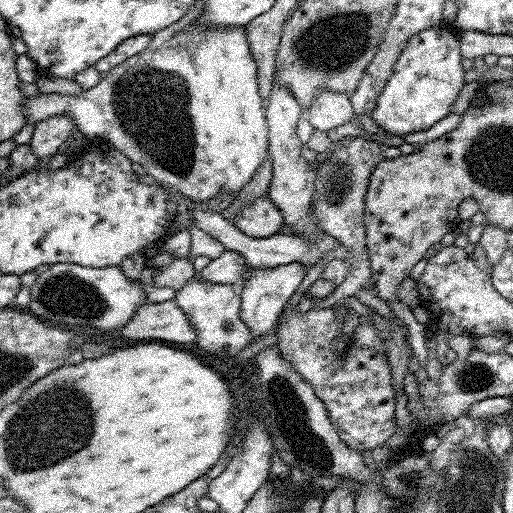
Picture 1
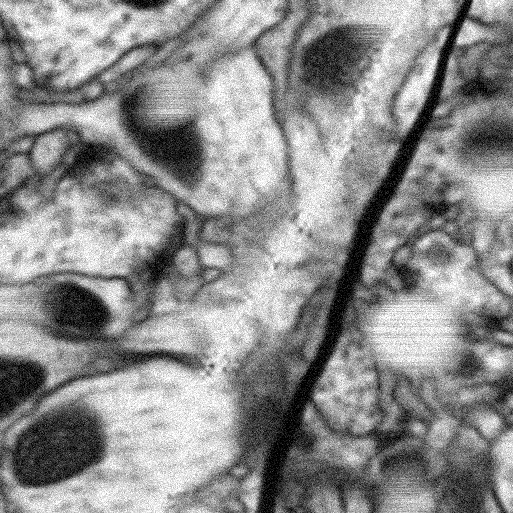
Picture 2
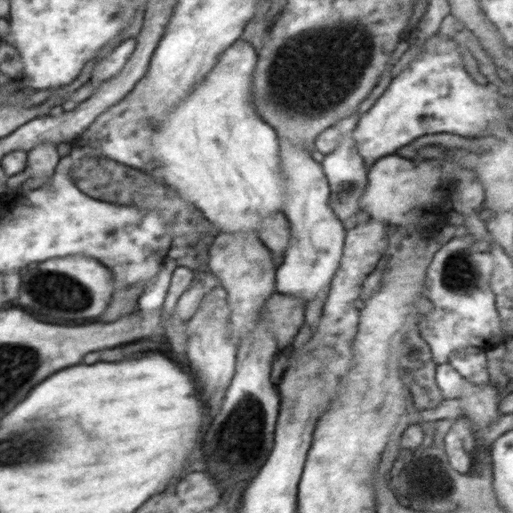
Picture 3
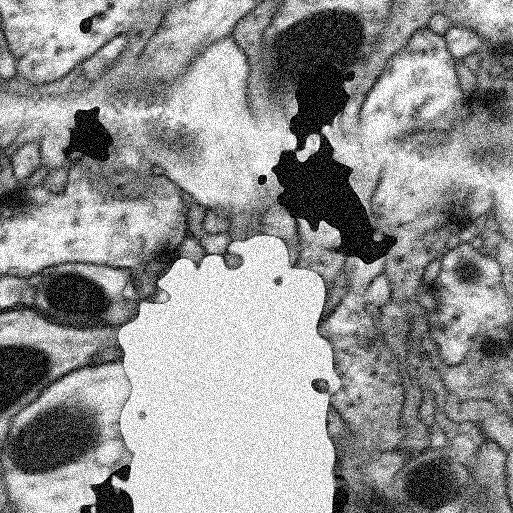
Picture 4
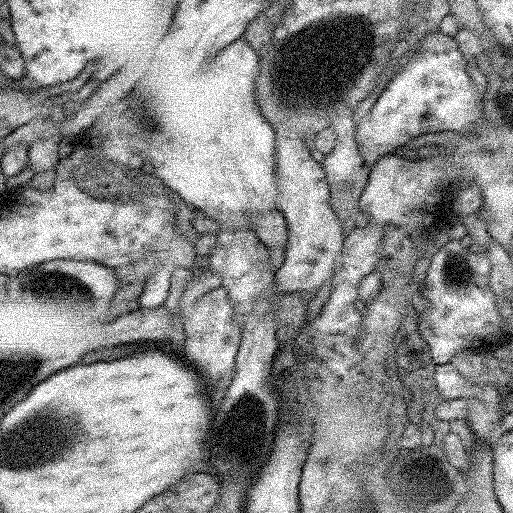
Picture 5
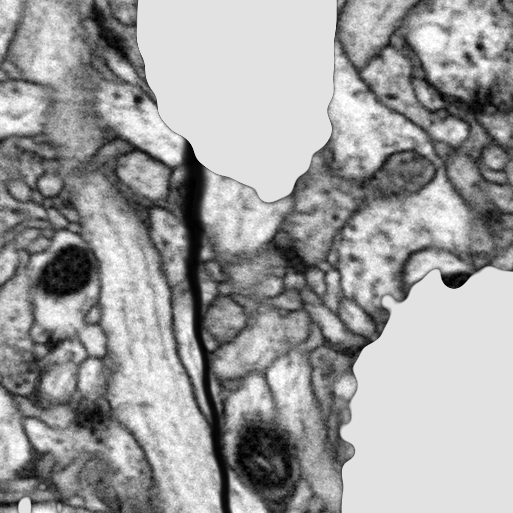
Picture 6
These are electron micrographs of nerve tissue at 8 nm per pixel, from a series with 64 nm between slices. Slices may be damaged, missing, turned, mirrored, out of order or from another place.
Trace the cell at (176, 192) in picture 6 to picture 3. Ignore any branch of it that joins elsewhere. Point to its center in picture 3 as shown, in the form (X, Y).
(346, 170)

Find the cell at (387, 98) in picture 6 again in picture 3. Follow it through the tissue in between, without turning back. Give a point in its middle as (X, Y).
(110, 67)

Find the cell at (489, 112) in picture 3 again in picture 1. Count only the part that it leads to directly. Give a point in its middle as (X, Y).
(424, 84)

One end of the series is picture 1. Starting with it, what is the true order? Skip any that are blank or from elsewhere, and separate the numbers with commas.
1, 2, 4, 5, 3, 6

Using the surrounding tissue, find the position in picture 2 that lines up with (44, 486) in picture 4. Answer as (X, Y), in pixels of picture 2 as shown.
(45, 498)

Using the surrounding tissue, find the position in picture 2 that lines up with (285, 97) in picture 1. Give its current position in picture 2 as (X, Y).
(301, 112)

